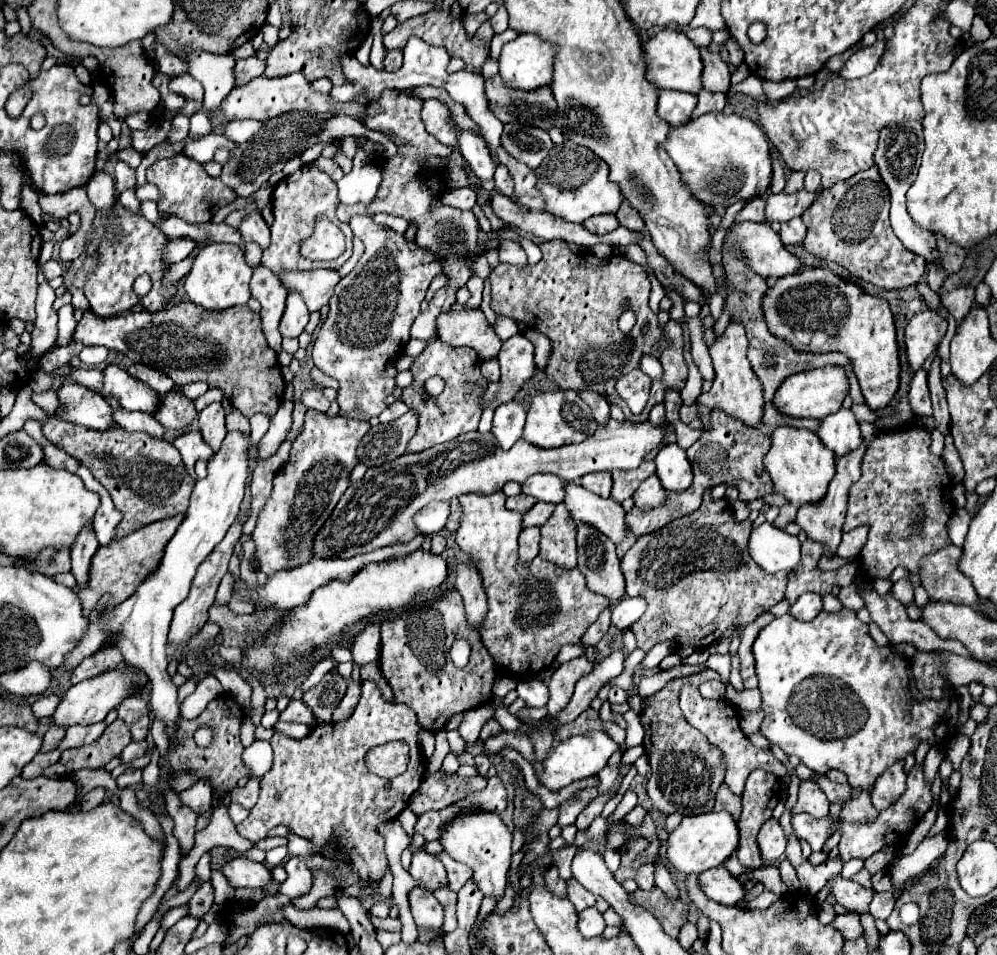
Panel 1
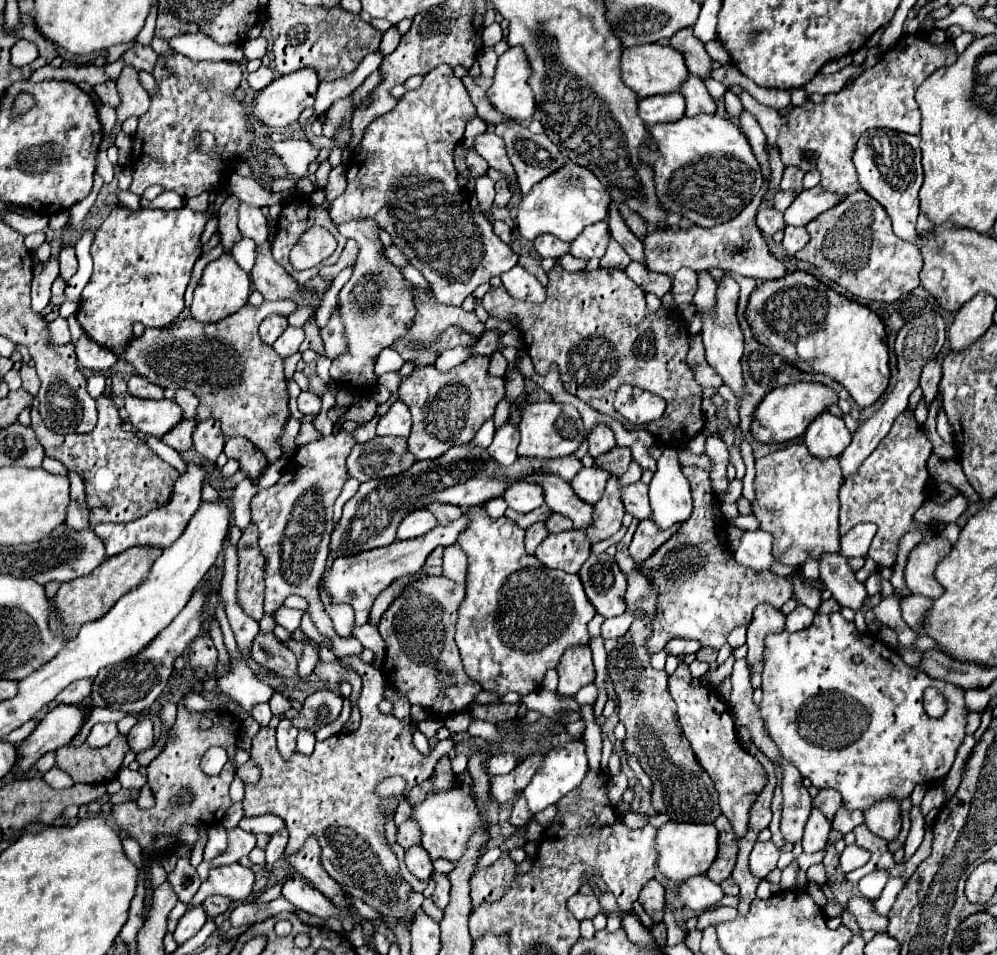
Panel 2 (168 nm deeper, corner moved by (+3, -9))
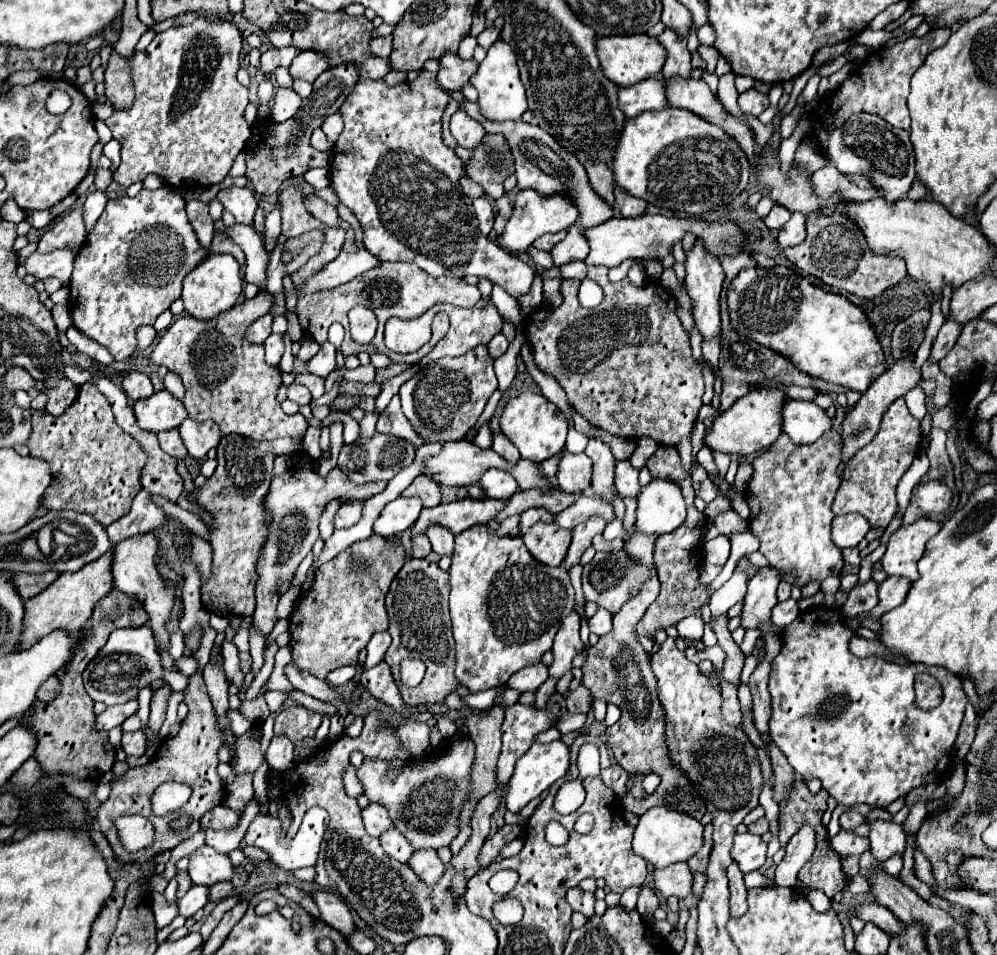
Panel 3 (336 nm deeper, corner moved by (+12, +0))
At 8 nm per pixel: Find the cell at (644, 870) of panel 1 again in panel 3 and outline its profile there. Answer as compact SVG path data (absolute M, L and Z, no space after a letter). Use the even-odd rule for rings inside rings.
M643 886L641 892L639 892L639 898L637 898L637 912L639 914L653 914L659 906L659 898L655 894L653 888L649 886Z

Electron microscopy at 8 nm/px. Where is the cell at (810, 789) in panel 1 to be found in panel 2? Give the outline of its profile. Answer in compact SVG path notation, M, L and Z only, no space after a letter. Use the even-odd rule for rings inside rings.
M812 809L810 819L806 823L804 829L804 837L802 837L802 849L804 853L816 853L822 851L828 843L828 833L830 833L832 825L828 823L828 819L824 819L824 815L816 809Z

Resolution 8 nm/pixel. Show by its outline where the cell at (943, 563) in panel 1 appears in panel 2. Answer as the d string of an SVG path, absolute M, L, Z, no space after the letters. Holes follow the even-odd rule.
M936 535L936 539L930 539L928 543L918 543L910 551L904 569L904 581L912 593L920 593L930 599L942 595L942 587L934 577L934 569L948 555L950 547L952 543L948 539Z

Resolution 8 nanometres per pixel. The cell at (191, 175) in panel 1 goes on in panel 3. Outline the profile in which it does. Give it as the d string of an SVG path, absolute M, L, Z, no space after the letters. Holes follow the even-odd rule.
M197 18L197 20L195 20L193 24L189 24L189 26L169 28L169 30L165 30L165 32L159 32L159 34L153 38L153 42L149 44L149 48L147 48L145 52L135 52L133 60L129 62L129 64L131 64L131 76L133 76L135 90L137 90L137 94L135 94L135 104L133 104L131 108L127 108L127 110L115 110L113 116L105 120L105 124L107 124L109 130L113 132L113 138L121 142L121 164L119 164L119 168L117 168L115 174L113 174L113 180L115 180L117 184L121 184L123 188L129 188L129 186L135 184L135 182L141 182L147 174L153 172L153 174L161 176L167 184L171 184L174 188L183 187L185 182L193 182L193 189L196 189L196 187L199 189L220 183L225 176L227 176L227 172L229 172L229 168L231 168L235 156L239 154L239 150L243 150L243 146L245 146L247 140L251 138L251 126L247 124L247 120L245 120L245 116L243 116L243 114L245 114L245 108L247 108L247 104L249 104L247 88L243 88L243 86L237 82L237 78L235 78L235 74L237 74L237 70L239 70L239 66L241 66L241 58L239 58L241 40L243 40L243 38L241 38L239 28L237 28L235 24L231 24L231 22L225 20L223 24L213 26L213 24L209 24L207 20Z

